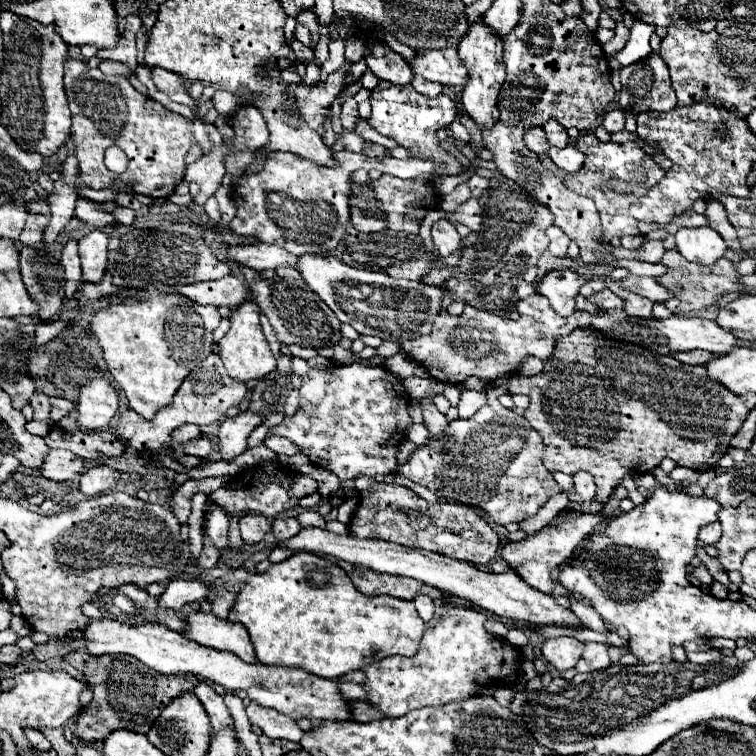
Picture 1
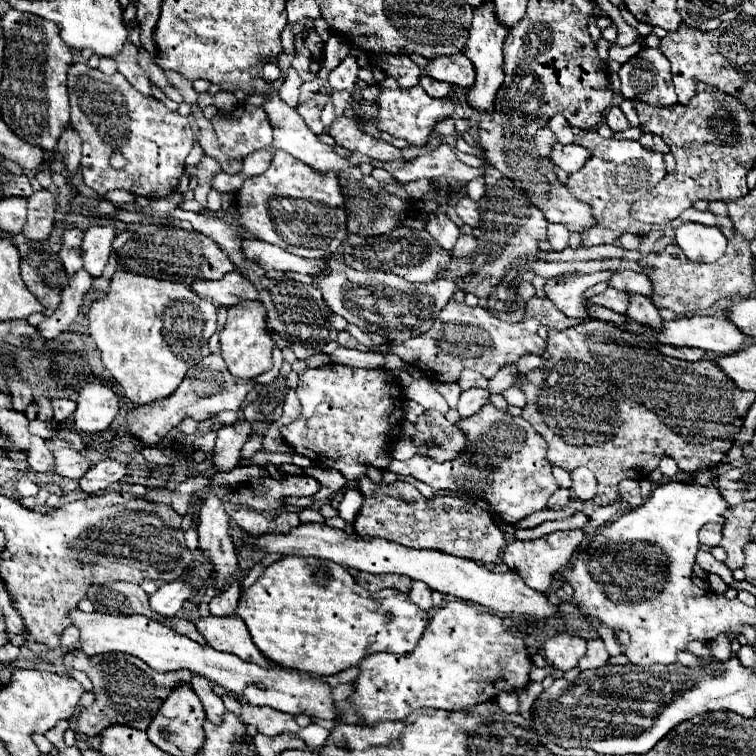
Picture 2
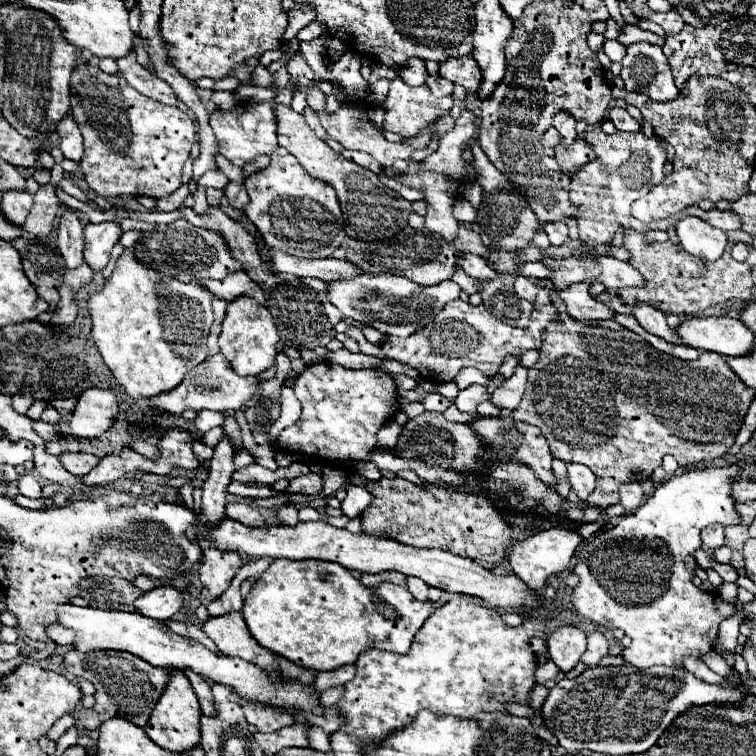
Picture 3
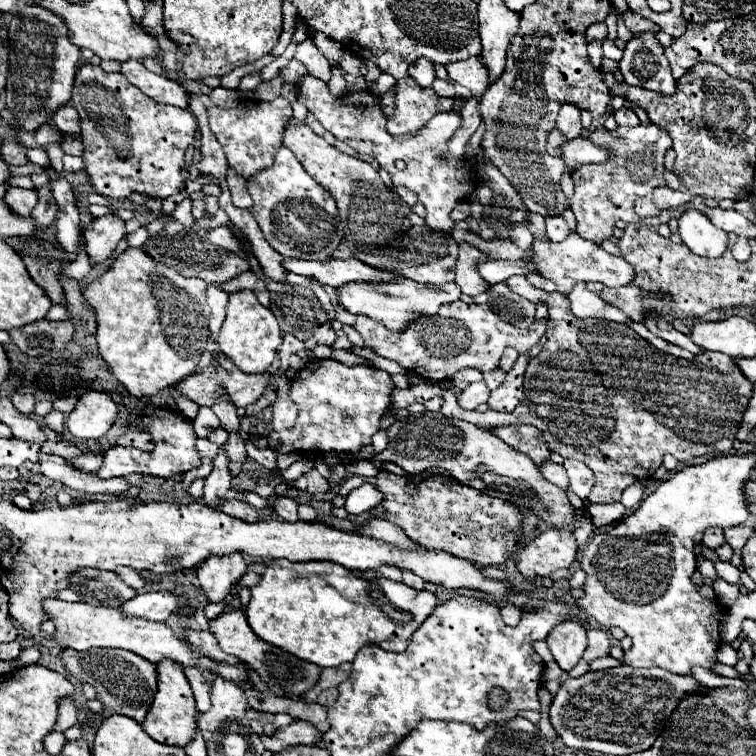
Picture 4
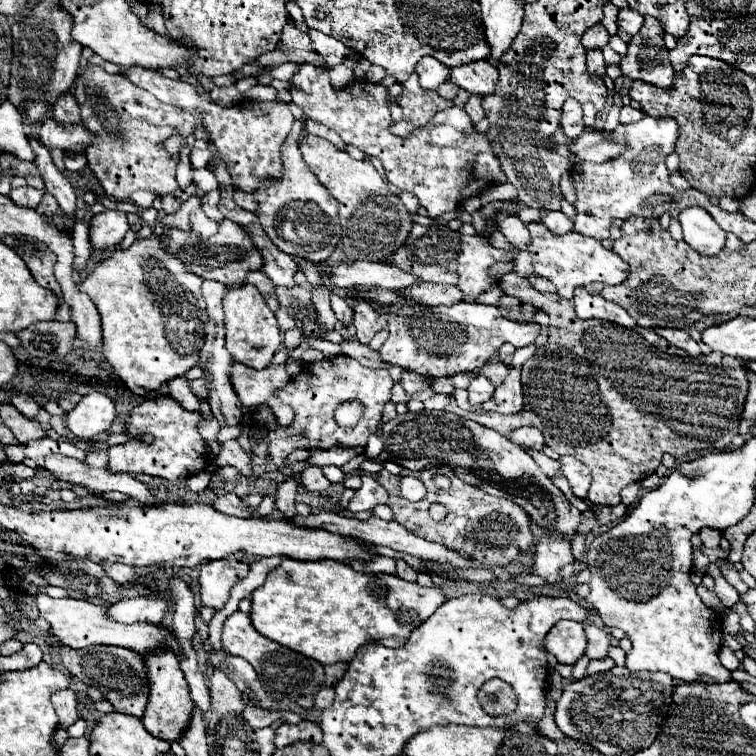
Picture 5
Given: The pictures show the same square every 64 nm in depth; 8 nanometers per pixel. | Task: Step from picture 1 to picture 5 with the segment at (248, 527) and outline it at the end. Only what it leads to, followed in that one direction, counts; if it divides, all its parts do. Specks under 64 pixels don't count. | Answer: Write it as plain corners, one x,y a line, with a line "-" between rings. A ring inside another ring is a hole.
224,492
224,494
220,494
220,496
214,500
212,506
214,506
216,510
224,512
224,514
230,514
230,516
240,516
240,518
252,516
252,514
250,514
250,508
248,508
236,494

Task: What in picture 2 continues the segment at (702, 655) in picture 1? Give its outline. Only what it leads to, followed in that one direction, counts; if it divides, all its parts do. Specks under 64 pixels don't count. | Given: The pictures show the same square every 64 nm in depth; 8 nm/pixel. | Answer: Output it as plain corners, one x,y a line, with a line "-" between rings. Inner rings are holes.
720,636
716,638
712,644
710,644
710,656
716,660
716,662
724,662
732,656
732,650
730,650
730,638
728,636

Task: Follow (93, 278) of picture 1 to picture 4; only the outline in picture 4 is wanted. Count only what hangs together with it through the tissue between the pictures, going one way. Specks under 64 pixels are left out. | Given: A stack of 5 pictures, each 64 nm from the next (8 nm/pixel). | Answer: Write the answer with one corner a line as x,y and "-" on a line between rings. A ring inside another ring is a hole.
114,214
96,218
92,224
84,228
86,254
92,264
102,264
108,260
116,248
116,244
126,236
124,220

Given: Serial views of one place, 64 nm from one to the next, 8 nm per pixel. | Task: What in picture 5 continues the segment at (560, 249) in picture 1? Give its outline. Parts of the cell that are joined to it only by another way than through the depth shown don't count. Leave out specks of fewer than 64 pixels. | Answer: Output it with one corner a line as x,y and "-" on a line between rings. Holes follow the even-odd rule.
548,212
548,214
544,216
544,226
546,226
552,234
556,234
556,236
564,236
564,234
568,234
568,232
572,230
574,222
572,222
566,214
562,214
562,212

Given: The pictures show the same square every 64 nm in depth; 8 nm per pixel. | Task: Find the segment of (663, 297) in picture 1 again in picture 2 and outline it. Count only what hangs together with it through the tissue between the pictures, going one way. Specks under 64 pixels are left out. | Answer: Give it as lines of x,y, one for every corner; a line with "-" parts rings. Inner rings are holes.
630,270
614,272
608,284
610,284
612,288
626,290
626,292
636,292
636,294
642,294
642,296
652,296
652,294
654,294
654,288
652,288
650,278
644,276
644,274
630,272

